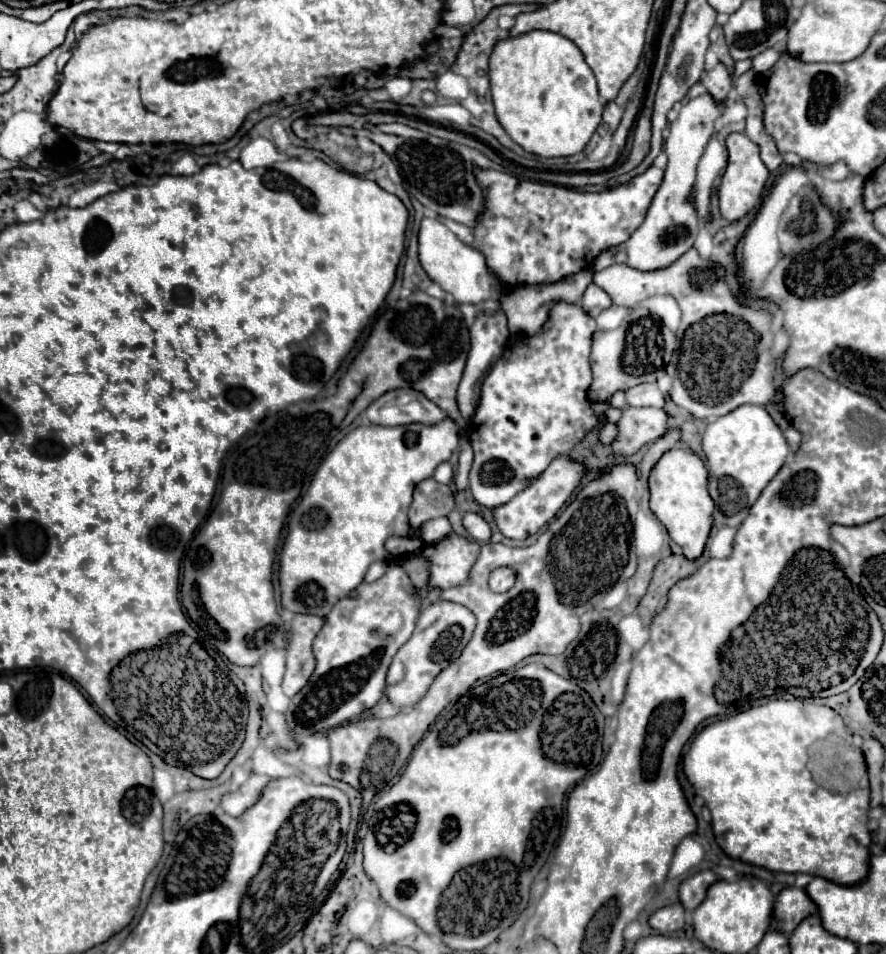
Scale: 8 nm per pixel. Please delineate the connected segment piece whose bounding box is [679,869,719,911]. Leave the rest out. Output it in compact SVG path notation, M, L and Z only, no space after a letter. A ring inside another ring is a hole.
M705 869L705 871L699 871L691 877L687 877L681 885L679 885L679 901L681 905L687 909L687 911L693 911L703 899L705 899L705 893L707 893L707 887L711 883L715 883L719 879L719 875L715 875L713 871Z

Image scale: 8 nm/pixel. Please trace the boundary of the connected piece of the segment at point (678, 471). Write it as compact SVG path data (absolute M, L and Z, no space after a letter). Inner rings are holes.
M673 447L661 455L649 475L651 511L667 527L671 539L683 549L687 559L695 559L703 553L705 541L713 525L713 499L707 491L707 467L691 451Z

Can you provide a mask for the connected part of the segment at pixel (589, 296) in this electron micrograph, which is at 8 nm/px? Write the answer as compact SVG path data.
M591 283L591 285L585 289L585 293L583 293L581 307L583 307L583 311L585 311L587 315L597 317L603 309L611 307L611 297L609 297L601 287L597 287L595 283Z

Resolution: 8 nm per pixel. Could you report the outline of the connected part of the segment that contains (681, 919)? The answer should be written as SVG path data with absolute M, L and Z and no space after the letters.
M679 903L671 907L663 907L649 917L649 925L661 935L671 935L673 931L685 925L685 911Z

